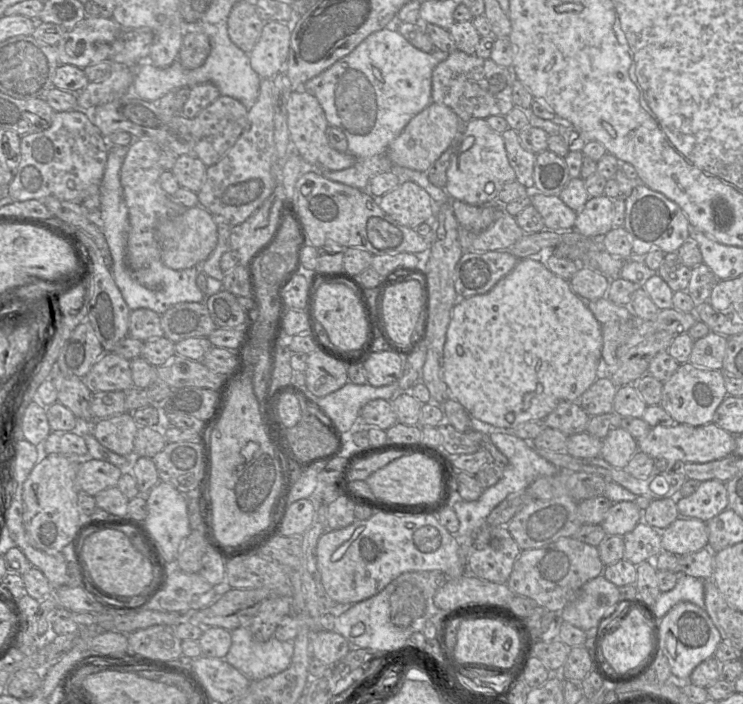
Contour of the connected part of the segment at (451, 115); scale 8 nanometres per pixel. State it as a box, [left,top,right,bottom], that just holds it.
[387,103,463,173]

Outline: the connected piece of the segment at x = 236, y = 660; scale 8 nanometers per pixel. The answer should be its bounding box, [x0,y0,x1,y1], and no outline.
[224,626,293,681]

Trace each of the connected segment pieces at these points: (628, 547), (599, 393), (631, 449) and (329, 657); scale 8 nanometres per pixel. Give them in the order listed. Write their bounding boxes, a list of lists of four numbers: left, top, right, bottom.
[[624,521,661,565],[578,374,618,416],[600,427,637,469],[311,630,351,665]]

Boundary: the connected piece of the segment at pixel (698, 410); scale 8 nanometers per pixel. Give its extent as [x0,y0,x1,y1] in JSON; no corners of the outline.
[660,362,727,426]

